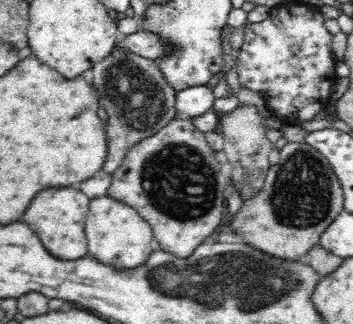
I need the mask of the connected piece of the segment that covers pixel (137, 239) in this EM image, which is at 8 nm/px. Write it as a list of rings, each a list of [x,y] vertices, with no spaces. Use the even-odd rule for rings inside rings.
[[[110,196],[90,199],[89,212],[86,215],[85,233],[87,236],[88,252],[90,257],[112,265],[116,268],[136,268],[144,264],[153,253],[152,230],[138,212],[116,201]]]

